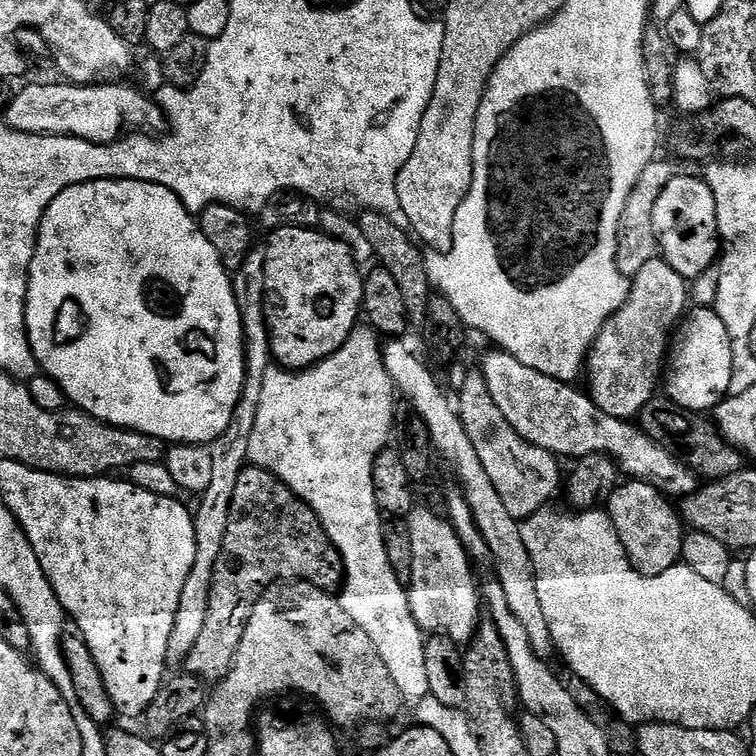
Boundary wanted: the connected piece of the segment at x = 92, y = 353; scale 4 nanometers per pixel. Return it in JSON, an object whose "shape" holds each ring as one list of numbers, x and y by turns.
{"shape":[[91,180,62,190,62,194,50,202,36,234,36,249,30,262,26,330,39,371,61,388,69,405,103,424,150,434,169,445,208,446,219,438,226,426,230,426,230,418,234,418,234,406,238,406,244,381,244,335,238,302,232,289,232,276,222,258,218,258,218,250,214,250,206,234,202,234,197,217,188,212,178,194,166,190,166,186,141,180]]}

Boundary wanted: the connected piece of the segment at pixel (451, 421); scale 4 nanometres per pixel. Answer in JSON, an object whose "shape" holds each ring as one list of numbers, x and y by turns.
{"shape":[[398,338,385,341,382,346,383,365,393,383,393,387,412,403,411,411,420,417,432,439,431,445,435,455,440,456,452,467,456,475,455,483,463,492,470,506,470,514,474,514,474,522,478,522,478,530,482,530,482,538,486,538,486,546,490,546,490,568,493,568,494,578,506,593,506,602,510,610,514,610,514,618,526,629,530,637,530,646,534,646,534,654,538,658,551,661,554,656,554,645,550,634,550,622,546,622,546,614,542,611,542,602,538,599,536,575,532,573,530,554,526,550,526,542,522,542,520,533,521,521,515,520,502,503,498,490,494,490,494,482,490,482,482,461,474,450,474,442,470,442,470,434,460,421,457,405,440,389,437,380,427,366]]}

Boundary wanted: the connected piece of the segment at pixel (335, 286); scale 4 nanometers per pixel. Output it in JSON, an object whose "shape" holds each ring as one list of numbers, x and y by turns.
{"shape":[[280,228,267,237,264,253,264,305,268,315,268,333,272,359,281,368,303,370,330,358,358,327,364,303,364,276,350,246,323,230,314,228]]}

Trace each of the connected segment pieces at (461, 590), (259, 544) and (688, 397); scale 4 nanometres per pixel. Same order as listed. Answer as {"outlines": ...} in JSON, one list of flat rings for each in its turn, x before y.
{"outlines":[[[413,507,410,515,406,518,409,532,411,549,413,551,410,582,406,587,408,601,410,602,410,614,414,614,414,622,425,634,435,634,445,637,457,646,464,646,471,641,476,633,476,626,482,619,482,596,478,591,478,580,472,577,474,565,469,560,458,534,443,515,431,512,428,508]],[[245,466,242,474,238,474,238,486,234,486,230,522,226,522,226,539,222,541,222,554,218,554,218,562,214,566,214,582,210,582,210,608,206,610,206,626,202,626,202,635,198,642,194,642,194,650,190,650,182,662,187,675,197,676,212,686,226,678,234,662,234,654,238,654,238,642,242,642,252,608,260,600,265,587,277,577,284,582,304,580,325,590,336,590,344,583,344,563,340,552,330,542,322,522,305,500,297,498,272,472]],[[715,307,694,308,681,319,671,337,662,388,668,391,667,399,684,411,708,414,730,393,734,354,726,322,718,318]]]}

